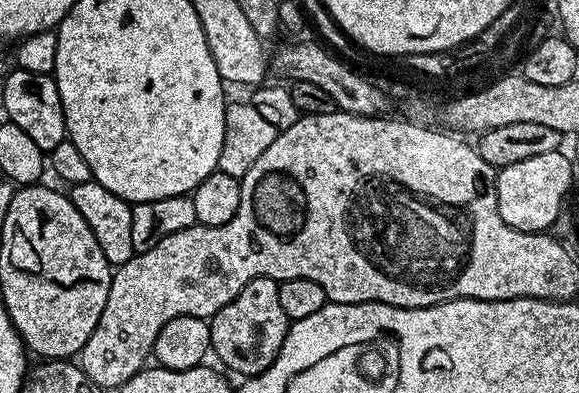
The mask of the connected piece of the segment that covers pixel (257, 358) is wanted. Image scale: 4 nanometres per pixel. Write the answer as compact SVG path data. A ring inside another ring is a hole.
M262 275L247 281L237 296L208 320L212 354L217 354L231 370L238 371L241 377L263 374L283 349L291 321L287 313L283 313L277 285L278 280Z

